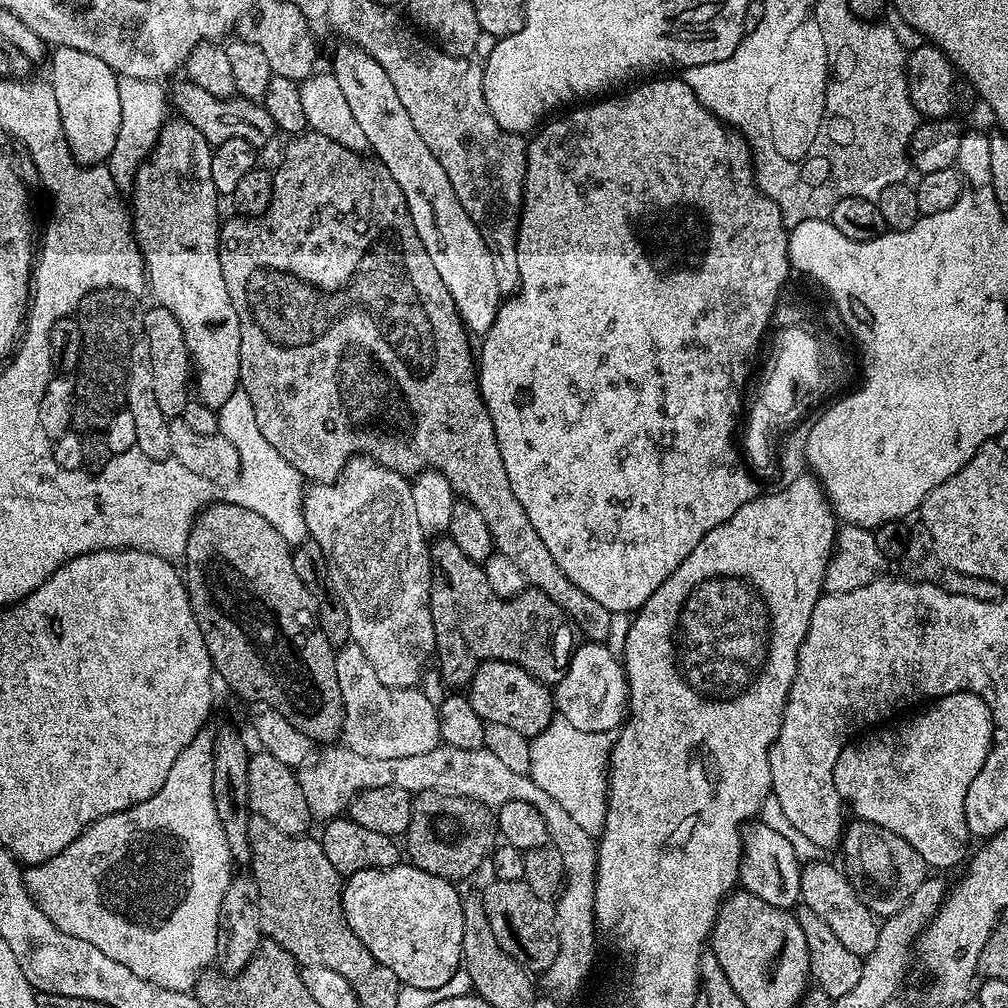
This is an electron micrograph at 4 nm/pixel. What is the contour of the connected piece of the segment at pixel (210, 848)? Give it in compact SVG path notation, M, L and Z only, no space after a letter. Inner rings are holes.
M211 731L198 733L170 766L170 774L158 794L94 822L66 850L24 872L28 895L58 930L98 946L102 954L122 962L138 978L175 992L191 993L202 973L215 961L218 910L222 910L222 898L234 875L230 846L218 820L211 789L213 739Z

